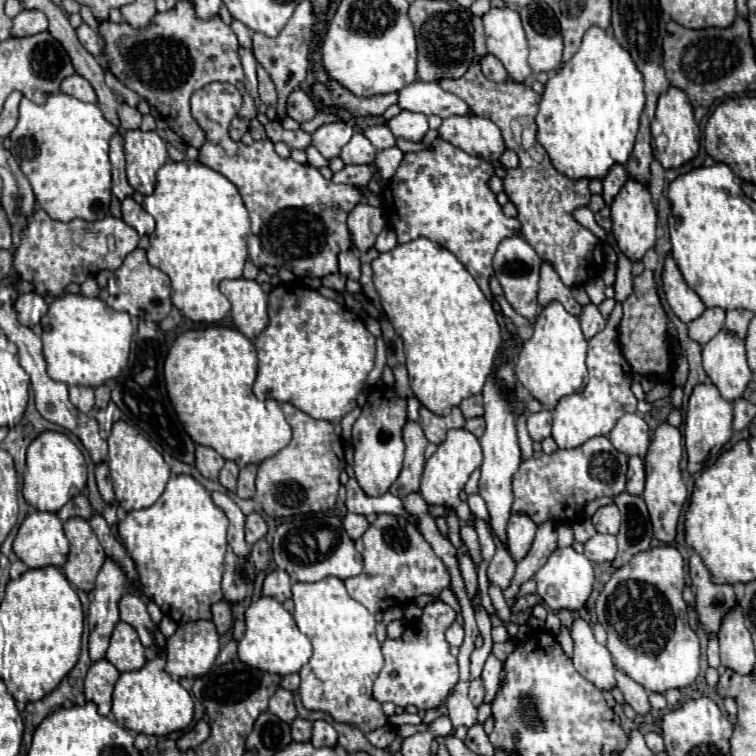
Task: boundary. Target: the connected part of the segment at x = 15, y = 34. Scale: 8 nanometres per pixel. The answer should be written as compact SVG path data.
M22 10L16 18L14 18L14 26L10 36L12 38L26 38L26 36L34 36L38 32L44 32L48 28L46 16L38 10Z

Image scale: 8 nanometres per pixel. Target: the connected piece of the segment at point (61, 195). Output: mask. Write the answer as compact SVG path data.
M52 94L48 96L46 104L34 104L28 98L22 98L20 102L20 118L16 128L10 134L12 140L12 156L20 162L22 172L26 174L28 182L32 184L36 202L50 218L58 222L70 222L70 220L86 220L94 222L98 218L108 216L110 208L110 160L108 160L108 150L110 150L110 138L116 132L116 128L104 120L100 108L96 104L86 104L76 98L70 98L68 94Z

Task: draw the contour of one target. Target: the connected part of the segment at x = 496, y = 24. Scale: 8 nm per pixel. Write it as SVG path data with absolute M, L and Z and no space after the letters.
M490 8L490 12L486 16L482 16L484 20L484 32L486 32L486 46L488 46L488 52L492 56L496 56L502 66L506 68L508 72L508 80L512 82L526 82L532 74L526 58L528 58L528 42L526 42L526 36L524 36L524 28L522 28L522 22L520 22L520 16L516 10L510 10L510 8Z

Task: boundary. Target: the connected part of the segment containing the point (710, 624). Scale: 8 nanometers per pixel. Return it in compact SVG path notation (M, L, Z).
M698 554L690 558L690 578L696 594L698 622L704 626L706 634L718 634L724 616L736 608L738 600L730 584L712 584L706 566Z

